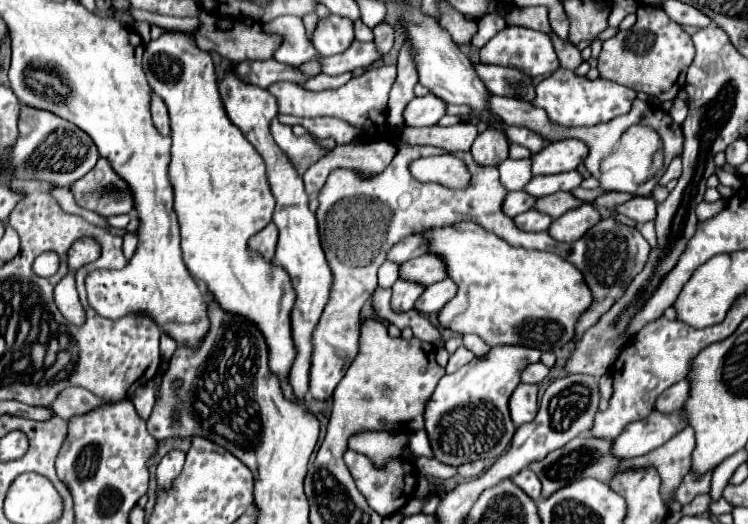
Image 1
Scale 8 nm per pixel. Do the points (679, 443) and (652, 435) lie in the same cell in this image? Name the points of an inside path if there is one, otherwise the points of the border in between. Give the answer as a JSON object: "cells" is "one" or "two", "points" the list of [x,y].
{"cells":"two","points":[[620,460],[649,454],[652,450],[656,450],[656,448],[665,444],[674,434],[683,430],[687,425]]}

